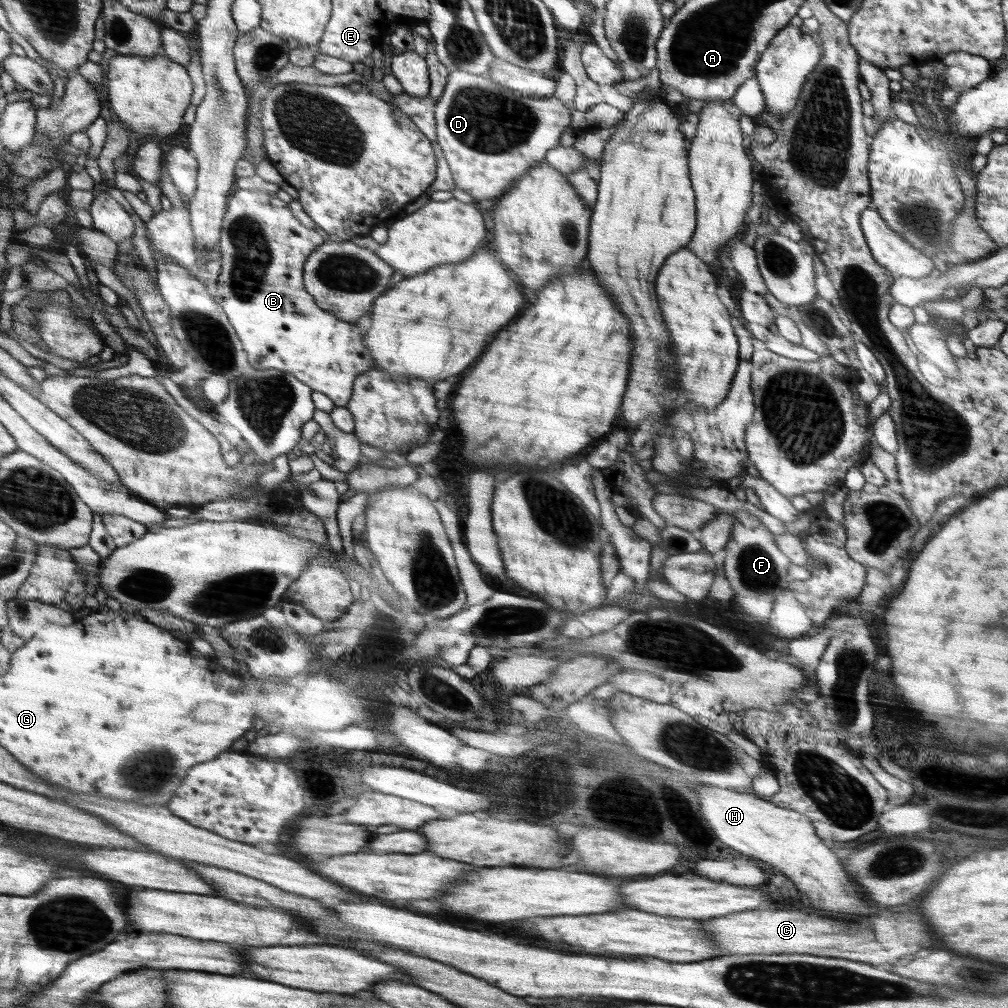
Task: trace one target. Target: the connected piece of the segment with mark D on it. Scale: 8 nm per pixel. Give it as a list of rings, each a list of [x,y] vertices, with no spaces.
[[[452,72],[448,75],[444,91],[434,106],[436,140],[448,161],[455,186],[478,200],[500,198],[516,180],[523,178],[534,163],[544,160],[547,152],[558,146],[560,134],[570,124],[570,110],[552,96],[523,96],[496,84],[488,74],[478,75],[470,72]]]

